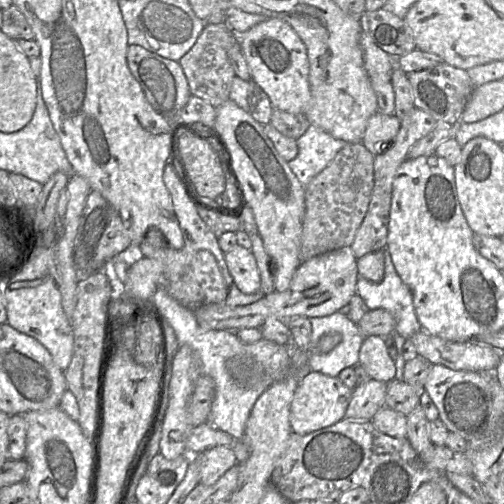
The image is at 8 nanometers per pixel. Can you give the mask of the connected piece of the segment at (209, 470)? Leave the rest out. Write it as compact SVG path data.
M218 445L202 453L199 469L199 483L210 486L232 466L237 464L233 450L227 446Z

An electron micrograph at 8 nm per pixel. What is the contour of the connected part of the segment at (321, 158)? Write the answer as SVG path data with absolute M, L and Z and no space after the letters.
M312 124L296 141L298 154L288 165L304 188L348 145Z

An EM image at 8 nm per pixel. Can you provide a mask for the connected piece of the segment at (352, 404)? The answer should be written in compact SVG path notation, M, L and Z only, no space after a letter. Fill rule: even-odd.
M370 378L352 389L345 418L370 421L379 409L386 406L387 383Z

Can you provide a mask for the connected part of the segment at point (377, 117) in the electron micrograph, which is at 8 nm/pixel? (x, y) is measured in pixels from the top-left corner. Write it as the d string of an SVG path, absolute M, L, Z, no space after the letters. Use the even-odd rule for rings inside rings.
M376 112L368 121L361 143L373 156L385 152L394 142L400 120L396 115L384 115Z

